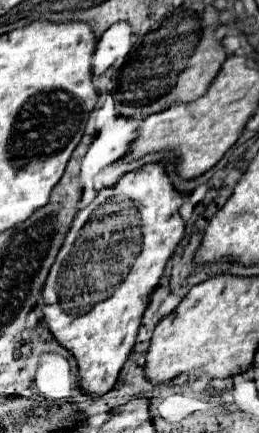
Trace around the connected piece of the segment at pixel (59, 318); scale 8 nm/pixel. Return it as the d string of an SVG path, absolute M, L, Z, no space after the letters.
M159 161L125 173L117 185L101 189L73 219L65 245L51 267L43 289L43 317L55 339L75 355L83 393L105 395L115 385L119 371L135 345L143 311L159 285L169 257L185 237L185 221L179 215L179 207L185 201L189 201L189 195L177 193L165 171L165 163Z

